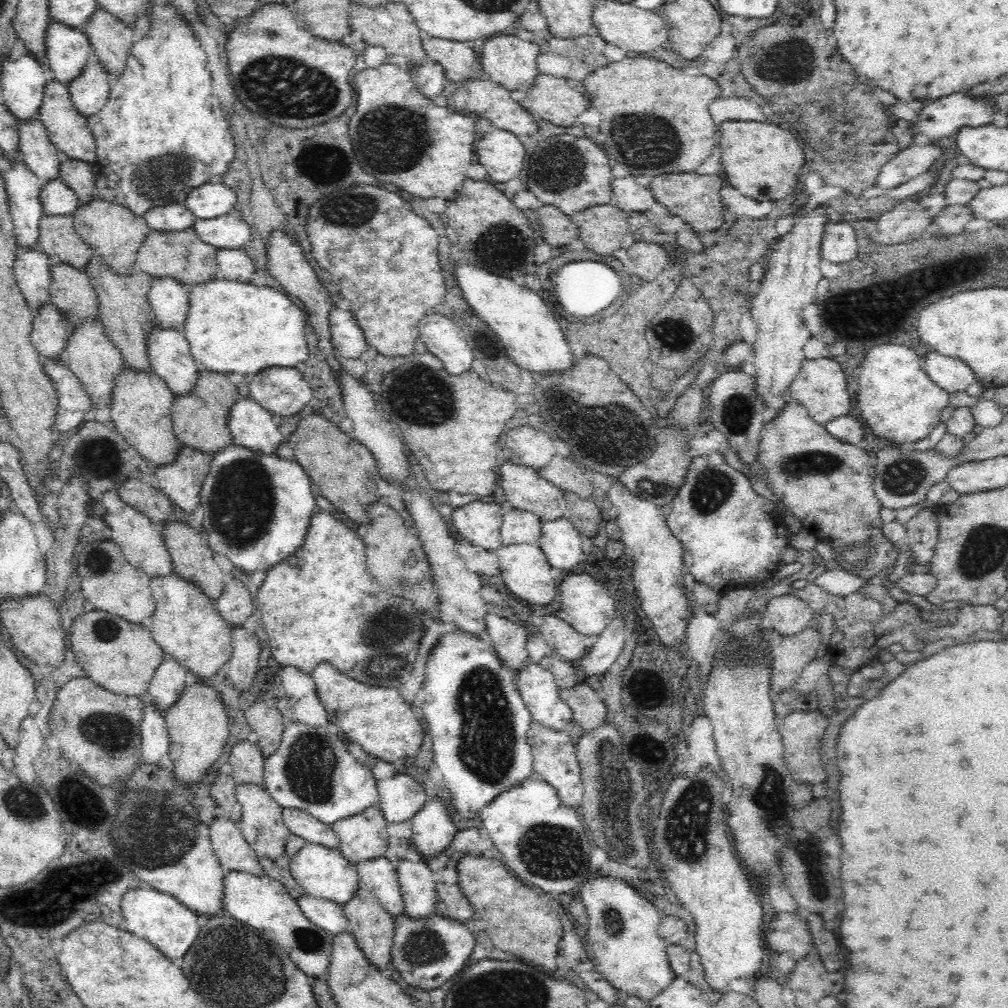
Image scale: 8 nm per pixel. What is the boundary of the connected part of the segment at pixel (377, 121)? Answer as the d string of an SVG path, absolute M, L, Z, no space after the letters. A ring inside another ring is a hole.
M386 63L378 68L364 69L356 75L354 84L358 88L358 110L350 120L350 140L362 170L368 170L368 174L382 182L396 184L412 196L446 200L457 198L456 194L460 192L460 186L466 178L466 170L474 158L474 119L468 117L467 112L460 114L454 110L444 110L444 106L436 106L436 102L432 102L413 85L408 71L394 64Z

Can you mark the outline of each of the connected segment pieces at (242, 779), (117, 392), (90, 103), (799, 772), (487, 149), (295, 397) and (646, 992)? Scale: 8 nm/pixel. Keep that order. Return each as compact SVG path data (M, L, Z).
M246 739L233 744L228 762L232 765L232 776L238 784L252 783L264 786L262 758L263 752L256 743Z
M123 365L122 372L115 377L110 402L111 421L117 432L137 449L141 456L156 465L170 464L179 452L180 442L173 432L171 415L174 393L154 373L134 372Z
M92 48L88 52L88 60L80 76L68 84L71 101L85 118L98 113L108 102L110 97L109 78L109 72L98 60Z
M818 710L792 712L779 722L778 730L783 738L785 763L794 782L812 787L817 783L825 783L827 780L827 773L819 758L818 741L823 737L828 724L830 724L830 718L824 717Z
M495 129L484 134L475 146L480 164L484 164L488 176L496 182L512 180L523 169L527 149L514 133Z
M296 367L260 370L249 382L249 395L269 412L292 416L310 402L313 388Z
M594 871L579 885L577 892L590 920L586 930L590 948L587 955L594 970L614 988L645 1001L651 1001L670 986L676 976L666 954L668 944L658 931L664 918L661 906L650 903L632 882L601 872Z

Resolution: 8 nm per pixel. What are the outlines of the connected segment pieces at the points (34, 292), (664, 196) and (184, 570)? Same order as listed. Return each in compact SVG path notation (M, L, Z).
M19 246L16 254L16 280L28 300L34 317L38 316L40 306L50 301L51 259L41 249Z
M668 173L652 177L649 189L656 202L664 205L670 213L682 218L696 233L708 233L719 228L725 221L726 210L720 198L722 180L717 174Z
M168 520L161 526L161 534L164 537L164 542L170 556L172 557L173 571L180 577L184 578L188 582L192 582L198 588L202 590L204 594L207 594L213 601L215 601L222 590L224 590L224 580L226 578L222 570L218 568L214 561L213 550L209 545L204 545L204 542L200 541L200 531L188 523L177 520Z

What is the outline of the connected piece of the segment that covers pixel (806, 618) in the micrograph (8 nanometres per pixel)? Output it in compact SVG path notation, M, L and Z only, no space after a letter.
M792 594L771 598L764 613L769 627L781 635L798 634L811 626L813 620L813 608Z

